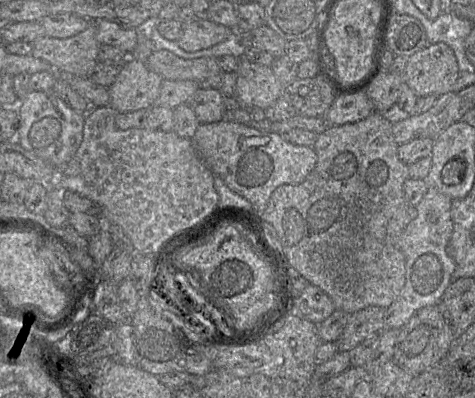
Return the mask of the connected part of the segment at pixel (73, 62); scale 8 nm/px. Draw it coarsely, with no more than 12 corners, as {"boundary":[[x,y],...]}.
{"boundary":[[96,24],[69,38],[38,38],[32,55],[90,78],[98,64]]}

